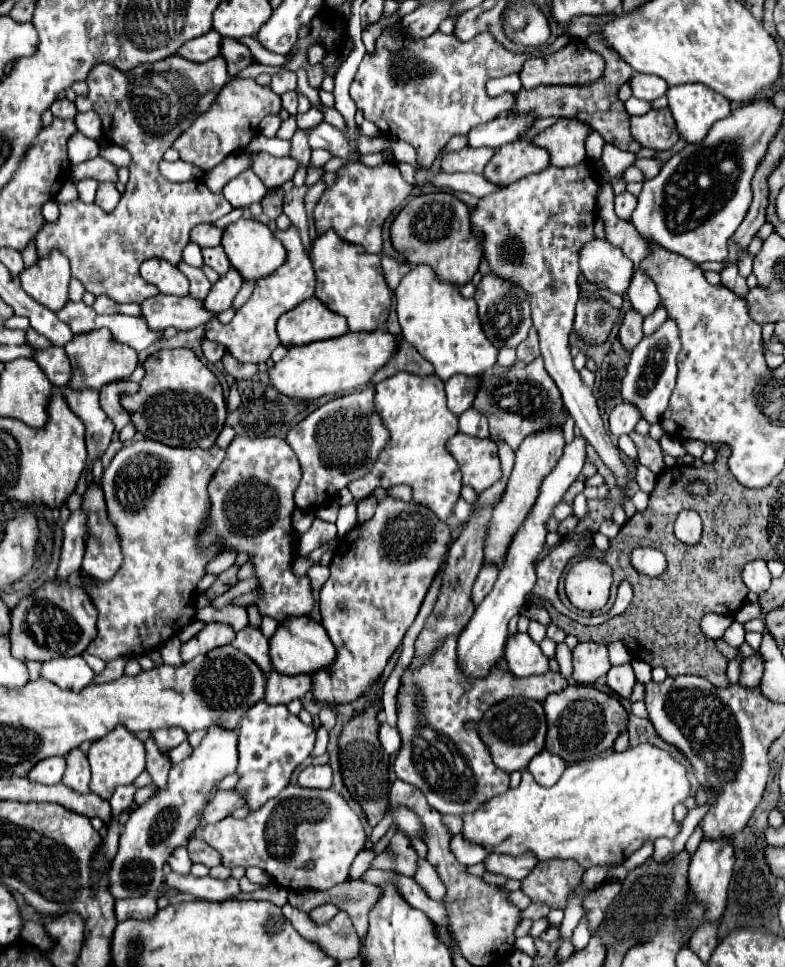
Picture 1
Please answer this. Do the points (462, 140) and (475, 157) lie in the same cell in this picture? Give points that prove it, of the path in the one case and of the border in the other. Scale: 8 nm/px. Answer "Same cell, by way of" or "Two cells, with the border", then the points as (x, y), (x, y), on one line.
Two cells, with the border (443, 156), (449, 154), (450, 152), (458, 152), (458, 150), (462, 150), (462, 148), (465, 148), (468, 145)

